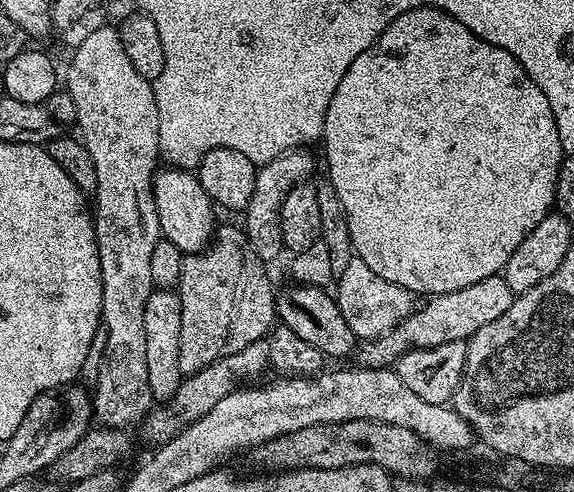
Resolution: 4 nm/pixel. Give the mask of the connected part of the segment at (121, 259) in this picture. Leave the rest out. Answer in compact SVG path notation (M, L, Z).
M104 24L98 31L93 32L84 43L72 49L72 55L74 55L74 58L70 61L70 70L64 73L64 87L70 92L72 99L76 102L76 129L79 129L77 132L80 134L80 140L85 145L88 155L92 155L92 164L96 166L96 191L92 194L92 216L94 219L96 247L100 255L100 283L102 284L101 328L106 331L104 351L100 355L98 362L96 362L98 374L94 377L94 405L92 404L92 413L99 426L108 429L126 429L131 427L130 425L137 426L155 404L152 391L148 387L148 363L144 348L144 306L148 303L148 295L153 293L156 288L152 283L150 264L152 264L152 250L162 237L160 219L156 215L156 199L154 198L154 175L160 168L160 154L158 152L160 147L160 111L156 111L153 84L147 77L140 75L136 71L136 67L132 67L132 62L128 60L128 54L124 51L124 43L120 43L120 35L113 24Z

